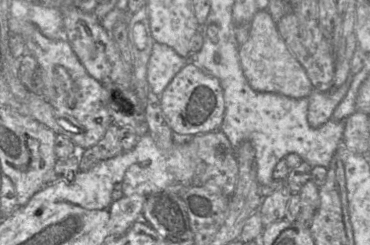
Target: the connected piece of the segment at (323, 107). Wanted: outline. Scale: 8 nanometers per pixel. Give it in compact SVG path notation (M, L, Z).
M349 73L347 80L338 88L326 92L313 90L309 95L307 120L311 127L317 128L327 122L343 100L350 87L352 77Z

